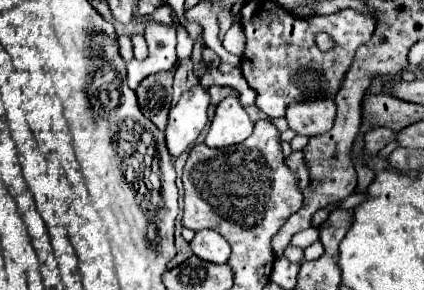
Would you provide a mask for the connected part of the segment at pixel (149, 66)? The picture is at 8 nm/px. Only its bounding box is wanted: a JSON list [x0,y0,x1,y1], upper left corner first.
[128,22,176,90]

